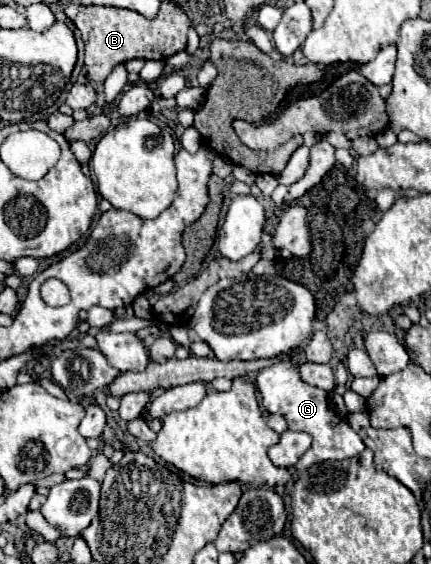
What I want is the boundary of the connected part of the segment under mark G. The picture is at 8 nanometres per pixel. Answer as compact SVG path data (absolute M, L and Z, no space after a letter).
M280 361L280 363L274 363L272 367L262 369L256 375L256 387L262 395L262 405L268 413L284 415L290 429L306 431L312 435L312 447L296 463L298 471L304 471L310 465L320 463L320 461L338 461L338 459L354 457L360 451L364 451L364 443L358 437L358 433L348 425L348 421L344 417L340 417L330 407L328 393L318 387L306 385L300 379L296 361Z

